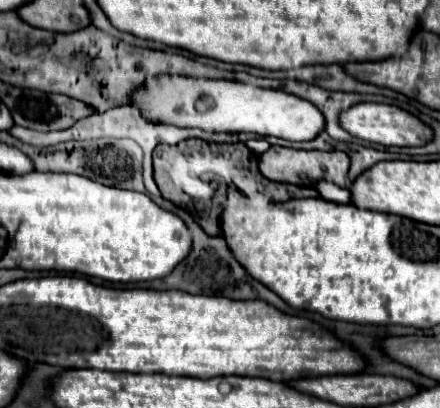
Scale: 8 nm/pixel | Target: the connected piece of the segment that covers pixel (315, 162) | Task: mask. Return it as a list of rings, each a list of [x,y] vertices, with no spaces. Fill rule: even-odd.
[[[270,147],[266,153],[260,155],[260,173],[270,179],[270,181],[280,181],[280,183],[292,183],[292,185],[306,185],[310,187],[312,183],[320,179],[328,179],[336,183],[338,187],[348,185],[348,169],[350,169],[350,157],[342,151],[296,151],[296,149],[286,149],[286,147]]]

